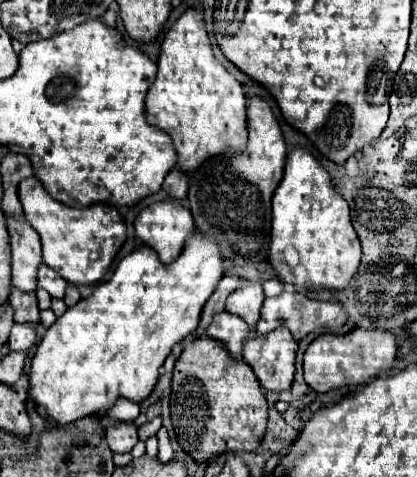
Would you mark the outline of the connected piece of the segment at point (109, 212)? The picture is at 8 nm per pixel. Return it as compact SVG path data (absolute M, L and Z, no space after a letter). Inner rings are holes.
M36 177L20 181L18 199L22 203L26 221L40 235L42 259L48 267L52 267L60 277L64 277L72 285L90 285L102 279L118 249L126 241L126 225L114 205L92 203L84 209L72 209L52 199ZM92 251L98 253L98 259L94 261L90 259Z

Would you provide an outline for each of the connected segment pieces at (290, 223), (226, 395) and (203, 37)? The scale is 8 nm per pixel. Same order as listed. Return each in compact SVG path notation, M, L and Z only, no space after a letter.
M292 147L286 155L284 175L272 197L272 241L270 263L284 283L300 289L346 289L360 263L360 241L350 221L350 207L346 199L334 189L330 173L304 147Z
M208 335L194 337L176 359L170 411L182 449L196 461L212 461L226 451L256 449L268 417L266 397L252 367L244 359L234 359L226 345Z
M198 7L186 9L186 13L170 27L166 33L160 57L158 57L158 75L146 95L146 119L166 131L178 153L178 167L186 173L192 173L200 163L212 155L220 155L226 147L244 147L246 143L246 95L238 79L216 59L212 43L206 31L204 15Z

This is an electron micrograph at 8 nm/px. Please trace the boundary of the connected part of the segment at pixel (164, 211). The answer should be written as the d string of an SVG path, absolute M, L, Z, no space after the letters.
M176 199L156 201L144 207L136 221L136 235L150 245L162 261L176 259L188 233L194 229L192 213Z

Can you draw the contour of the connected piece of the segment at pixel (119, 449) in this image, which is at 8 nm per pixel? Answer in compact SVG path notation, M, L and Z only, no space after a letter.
M122 421L118 425L112 425L106 429L106 441L108 447L114 453L128 453L136 443L138 443L138 433L136 433L136 425Z

